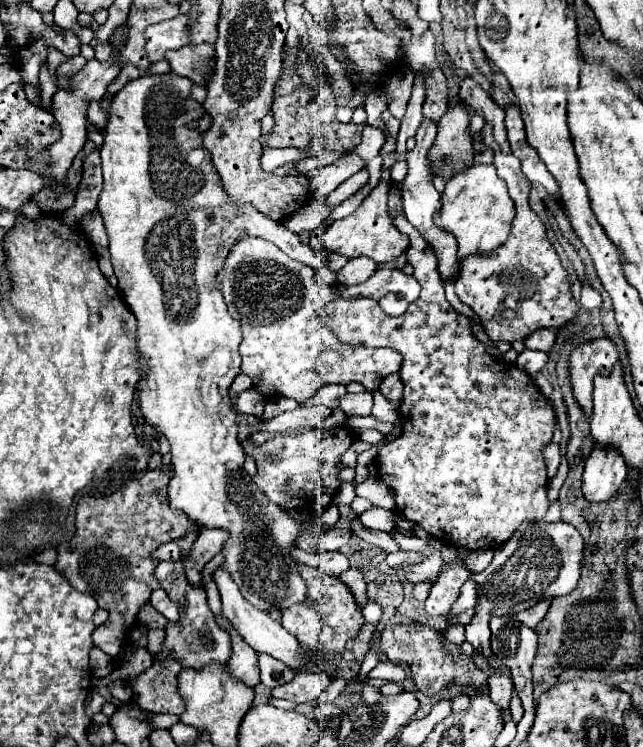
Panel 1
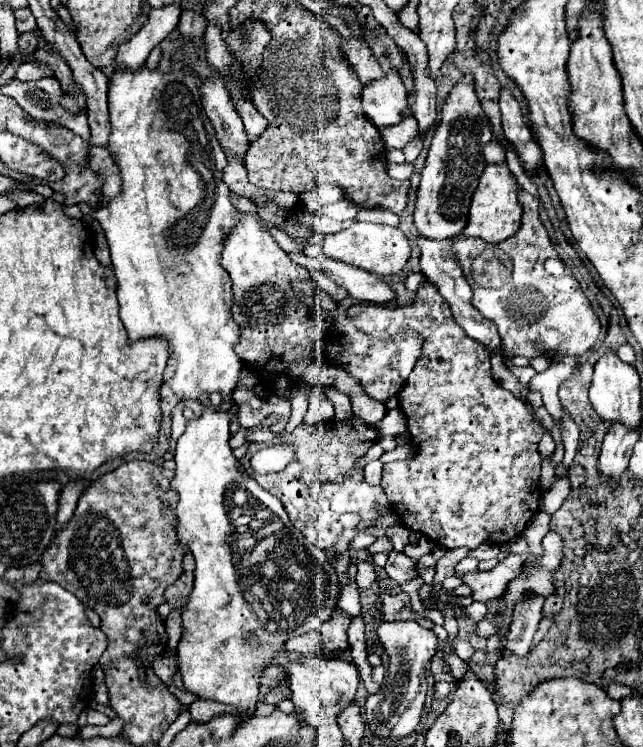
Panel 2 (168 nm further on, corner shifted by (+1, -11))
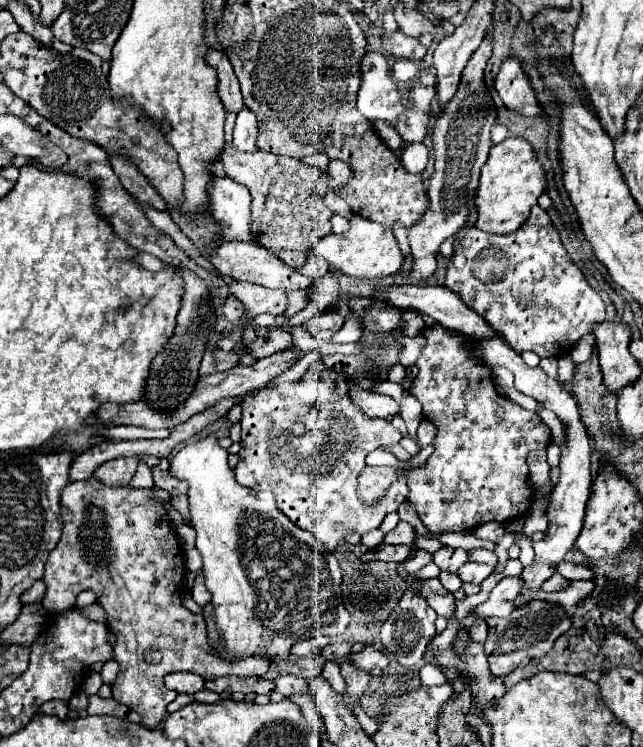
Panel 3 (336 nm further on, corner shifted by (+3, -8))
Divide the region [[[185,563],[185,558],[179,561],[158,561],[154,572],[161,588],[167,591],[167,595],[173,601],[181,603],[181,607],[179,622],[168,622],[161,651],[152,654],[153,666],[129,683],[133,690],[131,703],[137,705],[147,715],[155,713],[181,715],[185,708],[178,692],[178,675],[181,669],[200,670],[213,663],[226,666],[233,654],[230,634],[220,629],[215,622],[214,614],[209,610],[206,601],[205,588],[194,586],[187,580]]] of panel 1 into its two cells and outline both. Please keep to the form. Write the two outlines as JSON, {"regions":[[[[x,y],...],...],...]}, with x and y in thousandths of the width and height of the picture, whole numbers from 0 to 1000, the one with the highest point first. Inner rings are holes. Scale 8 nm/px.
{"regions":[[[[288,747],[278,751],[246,751],[241,762],[240,768],[250,787],[260,791],[260,797],[269,805],[281,807],[281,813],[278,833],[261,833],[250,871],[236,876],[236,884],[250,888],[272,884],[274,888],[280,888],[283,896],[311,897],[331,888],[351,892],[362,876],[359,851],[334,833],[333,822],[325,817],[320,805],[319,787],[302,784],[291,776],[288,754]]],[[[272,884],[240,886],[236,893],[201,914],[207,924],[204,941],[229,957],[281,957],[288,948],[277,926],[277,904],[281,896],[280,888]]]]}

